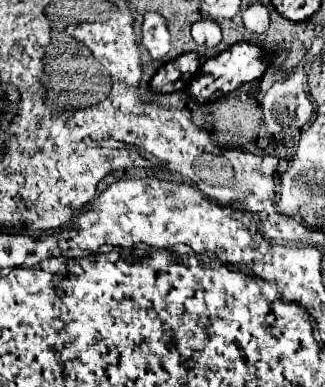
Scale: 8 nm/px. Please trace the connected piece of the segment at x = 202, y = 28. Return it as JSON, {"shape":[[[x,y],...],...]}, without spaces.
{"shape":[[[212,19],[196,21],[192,25],[192,37],[202,47],[216,47],[220,43],[220,39],[222,39],[222,35],[220,35],[220,23],[212,21]]]}

